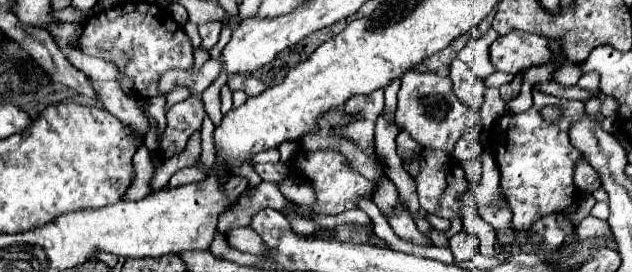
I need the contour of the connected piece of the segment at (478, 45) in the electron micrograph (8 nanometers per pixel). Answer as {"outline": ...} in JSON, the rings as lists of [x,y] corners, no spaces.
{"outline":[[[489,29],[485,35],[481,35],[479,39],[473,39],[465,45],[465,49],[459,53],[459,59],[471,67],[471,71],[479,77],[479,79],[487,79],[489,75],[495,73],[495,67],[489,61],[489,47],[491,43],[497,39],[499,35]]]}

